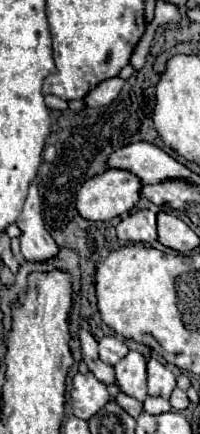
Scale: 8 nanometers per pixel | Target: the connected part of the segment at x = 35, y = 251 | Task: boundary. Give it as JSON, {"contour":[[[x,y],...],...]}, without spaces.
{"contour":[[[29,187],[29,195],[25,201],[25,207],[17,219],[17,227],[23,231],[21,239],[21,253],[27,261],[45,263],[53,259],[59,251],[53,237],[45,231],[43,217],[41,217],[41,197],[37,193],[37,187]]]}

